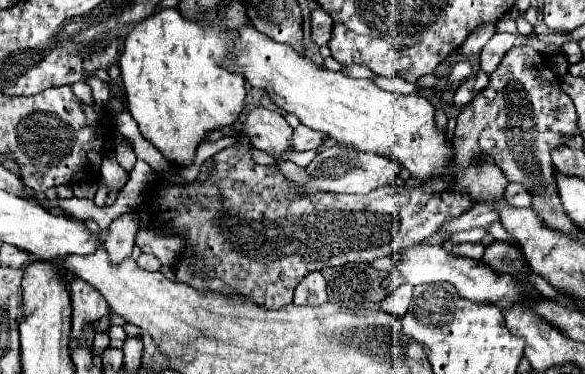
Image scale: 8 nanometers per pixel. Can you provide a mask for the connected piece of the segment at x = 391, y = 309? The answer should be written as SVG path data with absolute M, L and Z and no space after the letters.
M411 284L399 286L395 292L391 292L391 294L383 300L383 310L401 320L401 318L405 316L405 312L407 312L409 302L411 302L411 292L413 292L413 286L411 286Z

